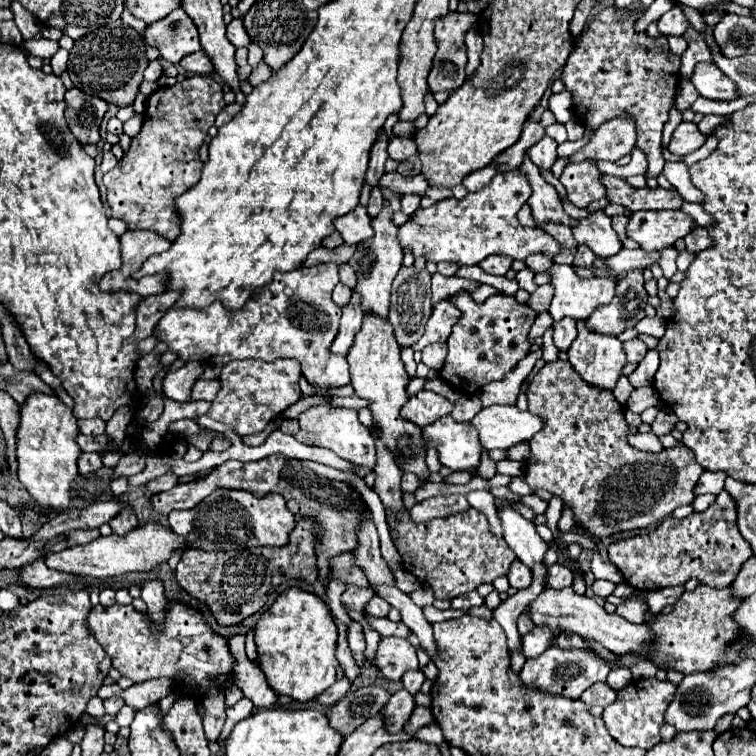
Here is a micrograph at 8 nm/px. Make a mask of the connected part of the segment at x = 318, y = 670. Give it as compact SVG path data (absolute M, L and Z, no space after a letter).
M300 588L284 590L276 602L262 612L254 632L258 664L268 686L276 694L286 694L296 702L314 700L328 686L344 678L334 656L336 638L338 630L330 616L330 608L318 596Z

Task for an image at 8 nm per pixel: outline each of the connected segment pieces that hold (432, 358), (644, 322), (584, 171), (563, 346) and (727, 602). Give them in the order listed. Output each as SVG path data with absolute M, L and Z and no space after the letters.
M432 344L422 350L422 362L432 370L440 370L446 360L446 354L448 354L446 344Z
M654 316L654 318L642 318L638 324L636 324L636 330L640 334L650 334L654 338L662 338L664 336L664 330L666 330L666 320L660 318L660 316Z
M592 160L568 164L560 180L568 190L568 198L576 202L576 208L588 208L594 200L606 196L604 186L600 186L600 170Z
M562 318L558 320L554 326L554 344L560 352L566 352L568 346L572 344L572 340L578 336L578 330L576 330L576 320L572 318Z
M698 584L692 592L684 592L674 604L670 614L658 614L648 626L654 630L656 660L668 670L678 670L682 674L708 672L724 662L726 648L740 638L740 626L734 620L734 612L742 598L734 596L734 588L712 588Z

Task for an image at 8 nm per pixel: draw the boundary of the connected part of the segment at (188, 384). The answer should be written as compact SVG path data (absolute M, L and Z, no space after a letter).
M188 362L186 366L168 372L162 383L162 392L170 400L190 402L192 400L190 390L192 390L194 382L202 376L204 370L206 370L204 362Z

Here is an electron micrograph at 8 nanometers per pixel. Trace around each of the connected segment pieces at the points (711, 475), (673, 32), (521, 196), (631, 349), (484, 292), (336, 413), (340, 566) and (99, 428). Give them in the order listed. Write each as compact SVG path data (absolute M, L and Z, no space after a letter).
M704 472L694 488L694 494L720 494L720 490L724 488L724 480L726 474L724 472Z
M674 6L670 12L666 12L660 22L658 22L658 28L662 34L666 36L684 36L684 32L690 28L690 22L688 18L684 16L682 8L680 6Z
M518 170L500 172L486 188L468 192L462 200L448 198L430 208L416 210L416 214L398 230L400 244L404 248L412 248L414 256L424 256L432 262L448 260L456 264L478 264L492 254L504 254L514 260L524 260L528 254L534 252L544 252L554 258L562 250L562 246L542 228L522 226L516 218L518 210L528 202L530 194L532 188L524 174L520 174Z
M634 338L634 340L628 340L626 344L624 344L624 350L626 350L626 356L628 356L628 362L642 362L642 358L646 356L646 352L648 352L648 348L646 348L646 344L642 342L642 340L638 340L638 338Z
M480 284L476 290L470 292L470 296L472 296L474 302L484 302L488 296L494 296L494 294L498 294L498 290L492 288L492 286L488 286L488 284Z
M322 400L316 406L310 406L298 416L300 422L300 432L294 436L298 442L306 446L320 446L328 448L340 458L358 464L358 466L368 466L372 468L376 464L376 448L372 442L372 436L368 428L364 428L358 422L358 410L352 408L342 408L342 406L332 406L328 400Z
M344 552L336 558L332 558L330 566L332 566L332 576L338 576L342 582L356 584L356 586L362 586L362 588L368 586L368 578L364 578L364 572L354 564L352 552Z
M92 418L92 420L78 420L78 428L82 434L86 436L100 436L106 430L106 424L100 418Z

